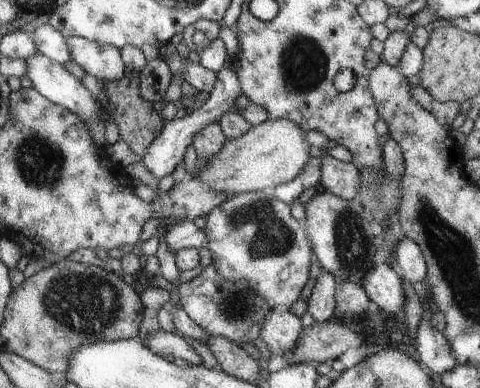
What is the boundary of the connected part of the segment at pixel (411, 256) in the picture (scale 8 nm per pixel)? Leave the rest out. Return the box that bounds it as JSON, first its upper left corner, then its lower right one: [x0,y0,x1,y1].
[392,237,429,284]

